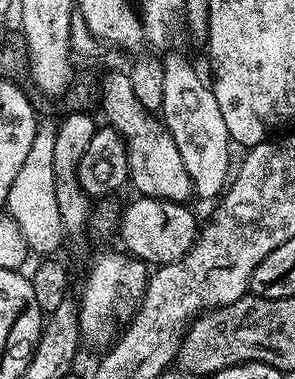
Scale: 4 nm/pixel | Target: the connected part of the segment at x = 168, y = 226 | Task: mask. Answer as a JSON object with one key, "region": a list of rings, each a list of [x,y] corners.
{"region":[[[134,198],[134,203],[129,203],[119,215],[119,232],[121,231],[120,246],[134,259],[141,260],[146,265],[160,265],[174,263],[182,259],[193,248],[193,243],[199,234],[199,219],[188,211],[185,203],[172,203],[166,199]]]}

